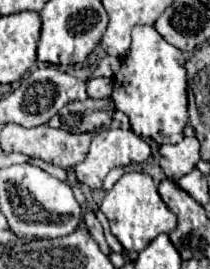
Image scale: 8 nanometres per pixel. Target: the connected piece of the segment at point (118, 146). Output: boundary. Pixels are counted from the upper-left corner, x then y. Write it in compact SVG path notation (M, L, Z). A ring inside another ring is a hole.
M117 126L115 128L105 128L105 130L101 130L93 136L87 158L75 166L75 174L77 174L77 180L83 186L87 186L91 190L97 190L97 188L103 186L103 180L105 180L105 176L109 174L111 168L139 164L139 162L145 162L149 156L151 156L149 146L133 130L123 130L123 128L117 128Z

